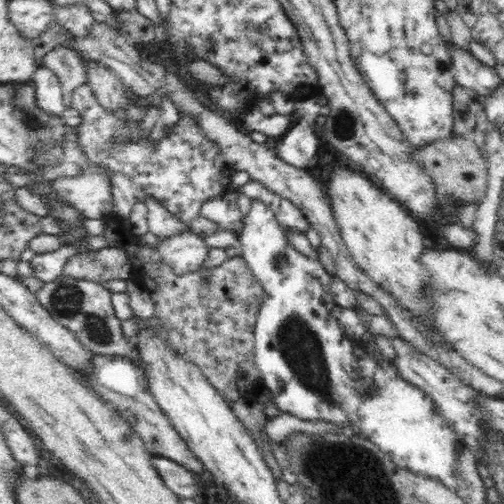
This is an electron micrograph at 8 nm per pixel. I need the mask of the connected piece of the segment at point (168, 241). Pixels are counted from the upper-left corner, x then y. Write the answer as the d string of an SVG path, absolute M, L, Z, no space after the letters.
M188 230L176 236L160 238L155 245L158 253L172 270L172 275L187 275L202 268L209 248L200 235Z

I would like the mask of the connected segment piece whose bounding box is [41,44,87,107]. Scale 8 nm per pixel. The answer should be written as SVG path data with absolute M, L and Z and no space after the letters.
M55 44L51 51L48 51L42 58L43 66L49 68L60 79L64 95L64 105L70 107L70 95L80 84L87 82L85 64L74 52L74 49L66 45Z

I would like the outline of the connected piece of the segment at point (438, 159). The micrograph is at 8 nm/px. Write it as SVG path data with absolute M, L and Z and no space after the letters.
M452 135L419 147L412 146L413 158L430 175L442 193L461 202L480 202L487 190L487 161L474 141L463 136Z

